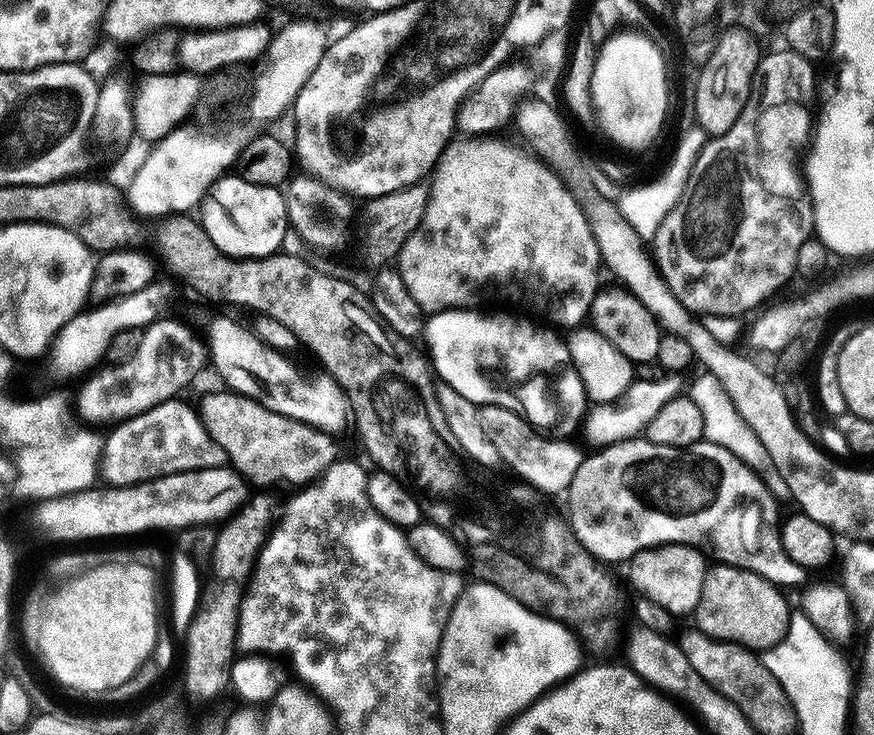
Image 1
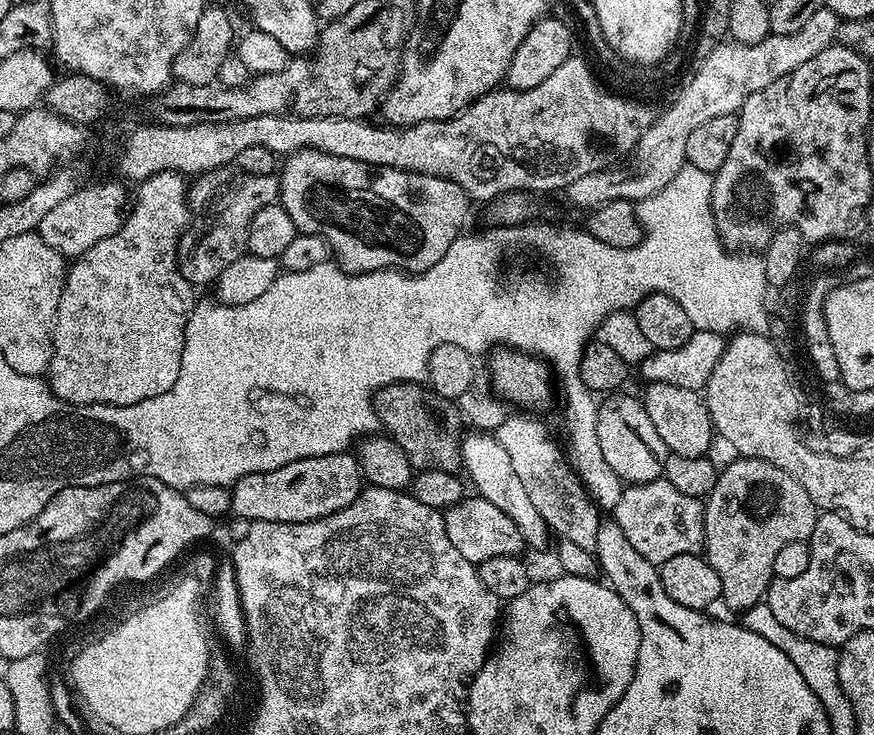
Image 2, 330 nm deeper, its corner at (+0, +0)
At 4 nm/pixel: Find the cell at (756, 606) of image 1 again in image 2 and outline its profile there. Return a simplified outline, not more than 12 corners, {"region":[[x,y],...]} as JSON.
{"region":[[753,456],[703,501],[720,600],[767,597],[774,557],[818,528],[810,494]]}

